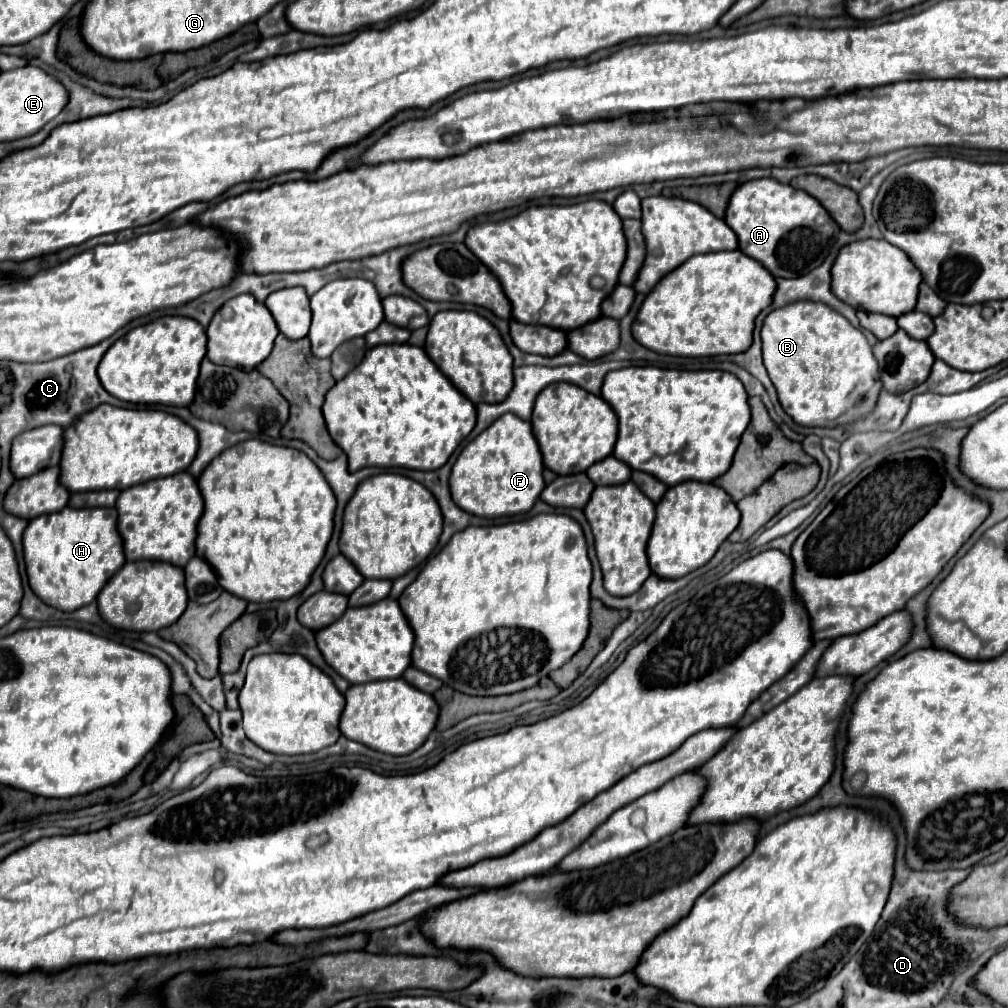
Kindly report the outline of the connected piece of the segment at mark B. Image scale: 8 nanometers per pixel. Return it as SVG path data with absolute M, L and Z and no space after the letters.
M790 302L764 318L762 330L762 356L778 398L788 416L800 426L840 426L868 416L874 410L878 392L882 390L878 362L866 336L854 328L842 314L836 314L822 302Z

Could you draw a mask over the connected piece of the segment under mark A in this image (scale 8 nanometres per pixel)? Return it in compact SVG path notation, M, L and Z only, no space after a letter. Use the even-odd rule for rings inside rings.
M760 178L736 188L728 202L724 220L736 232L738 246L746 256L758 260L772 274L776 270L776 276L780 278L798 278L820 266L820 248L824 260L838 230L836 222L832 222L828 212L818 204L820 202L810 198L804 190L780 184L774 178Z

